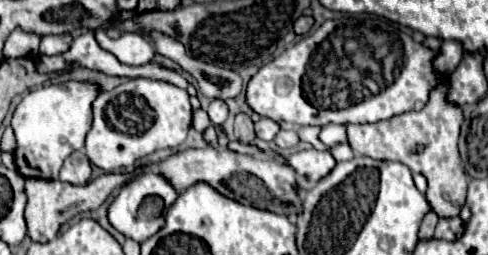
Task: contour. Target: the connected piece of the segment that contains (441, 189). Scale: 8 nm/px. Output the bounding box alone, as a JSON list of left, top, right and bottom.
[347,84,467,218]

